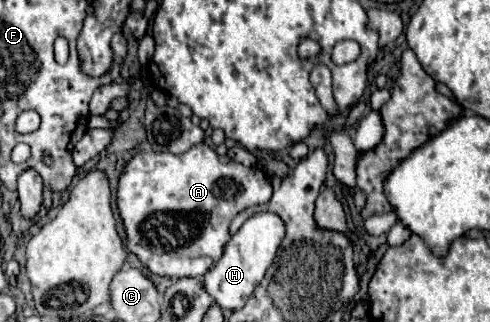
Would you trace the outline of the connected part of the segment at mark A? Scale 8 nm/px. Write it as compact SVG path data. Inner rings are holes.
M206 142L196 144L184 154L170 154L170 152L136 152L130 162L126 164L116 192L118 212L126 232L126 248L156 276L164 276L170 280L178 280L182 276L200 278L208 272L212 264L216 264L224 252L228 242L228 226L232 218L250 208L266 204L272 196L272 186L266 174L260 168L246 168L240 162L220 162L218 154L210 150ZM186 214L198 220L198 232L182 232L182 216Z

